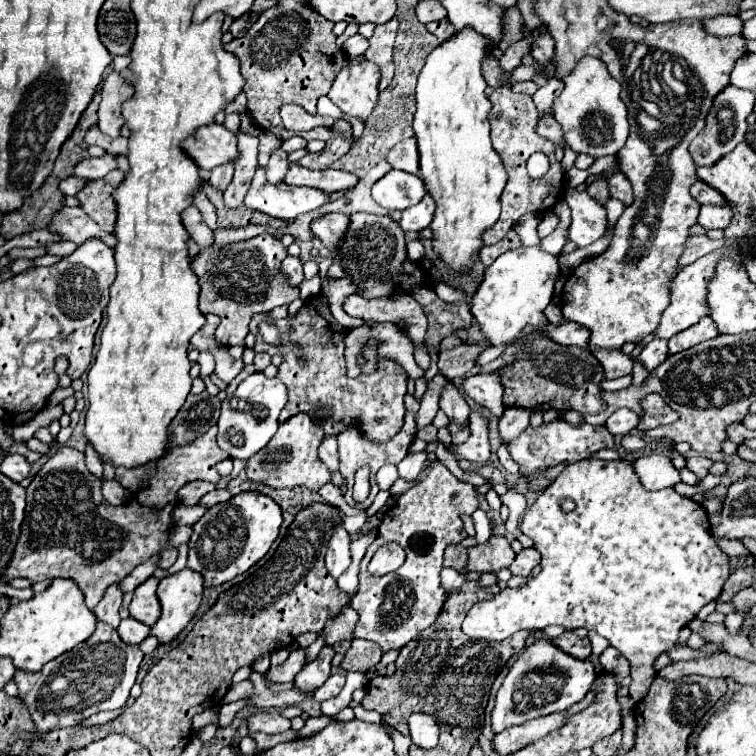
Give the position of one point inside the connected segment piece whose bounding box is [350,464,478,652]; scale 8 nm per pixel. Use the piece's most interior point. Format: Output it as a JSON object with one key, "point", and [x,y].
{"point":[395,608]}

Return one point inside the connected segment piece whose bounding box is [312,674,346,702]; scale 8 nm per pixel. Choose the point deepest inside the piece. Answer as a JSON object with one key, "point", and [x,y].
{"point":[333,685]}

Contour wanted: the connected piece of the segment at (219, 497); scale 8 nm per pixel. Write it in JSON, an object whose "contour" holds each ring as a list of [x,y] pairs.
{"contour":[[[214,490],[214,492],[208,492],[206,496],[200,498],[200,506],[204,508],[210,508],[214,504],[220,504],[220,502],[228,502],[232,498],[232,494],[228,490]]]}

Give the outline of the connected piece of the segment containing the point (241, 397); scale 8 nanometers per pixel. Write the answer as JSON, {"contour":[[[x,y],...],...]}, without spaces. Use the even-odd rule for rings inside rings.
{"contour":[[[254,372],[238,384],[232,396],[222,400],[220,420],[218,420],[218,446],[230,454],[230,458],[248,460],[254,456],[268,440],[276,434],[278,414],[288,400],[286,386],[278,378],[266,378],[262,372]]]}

